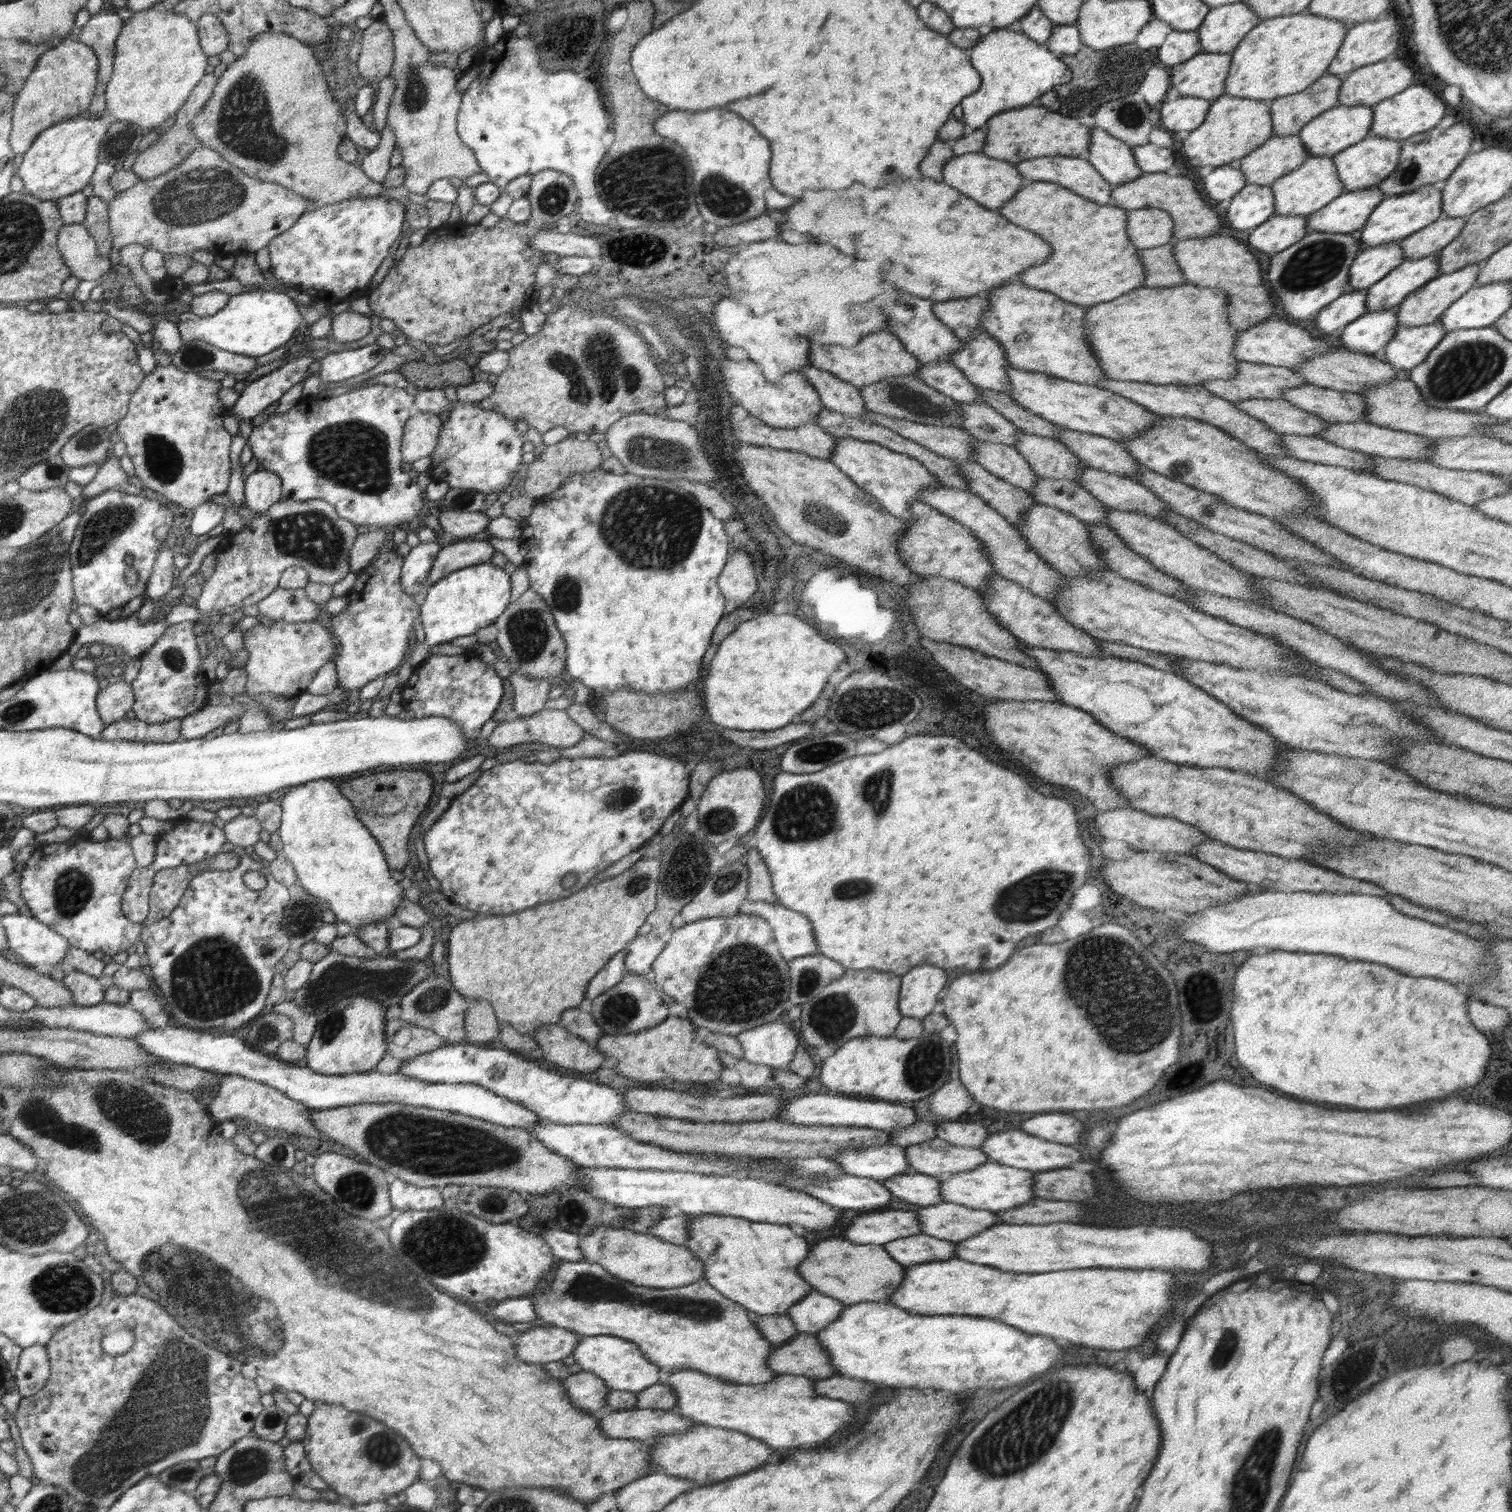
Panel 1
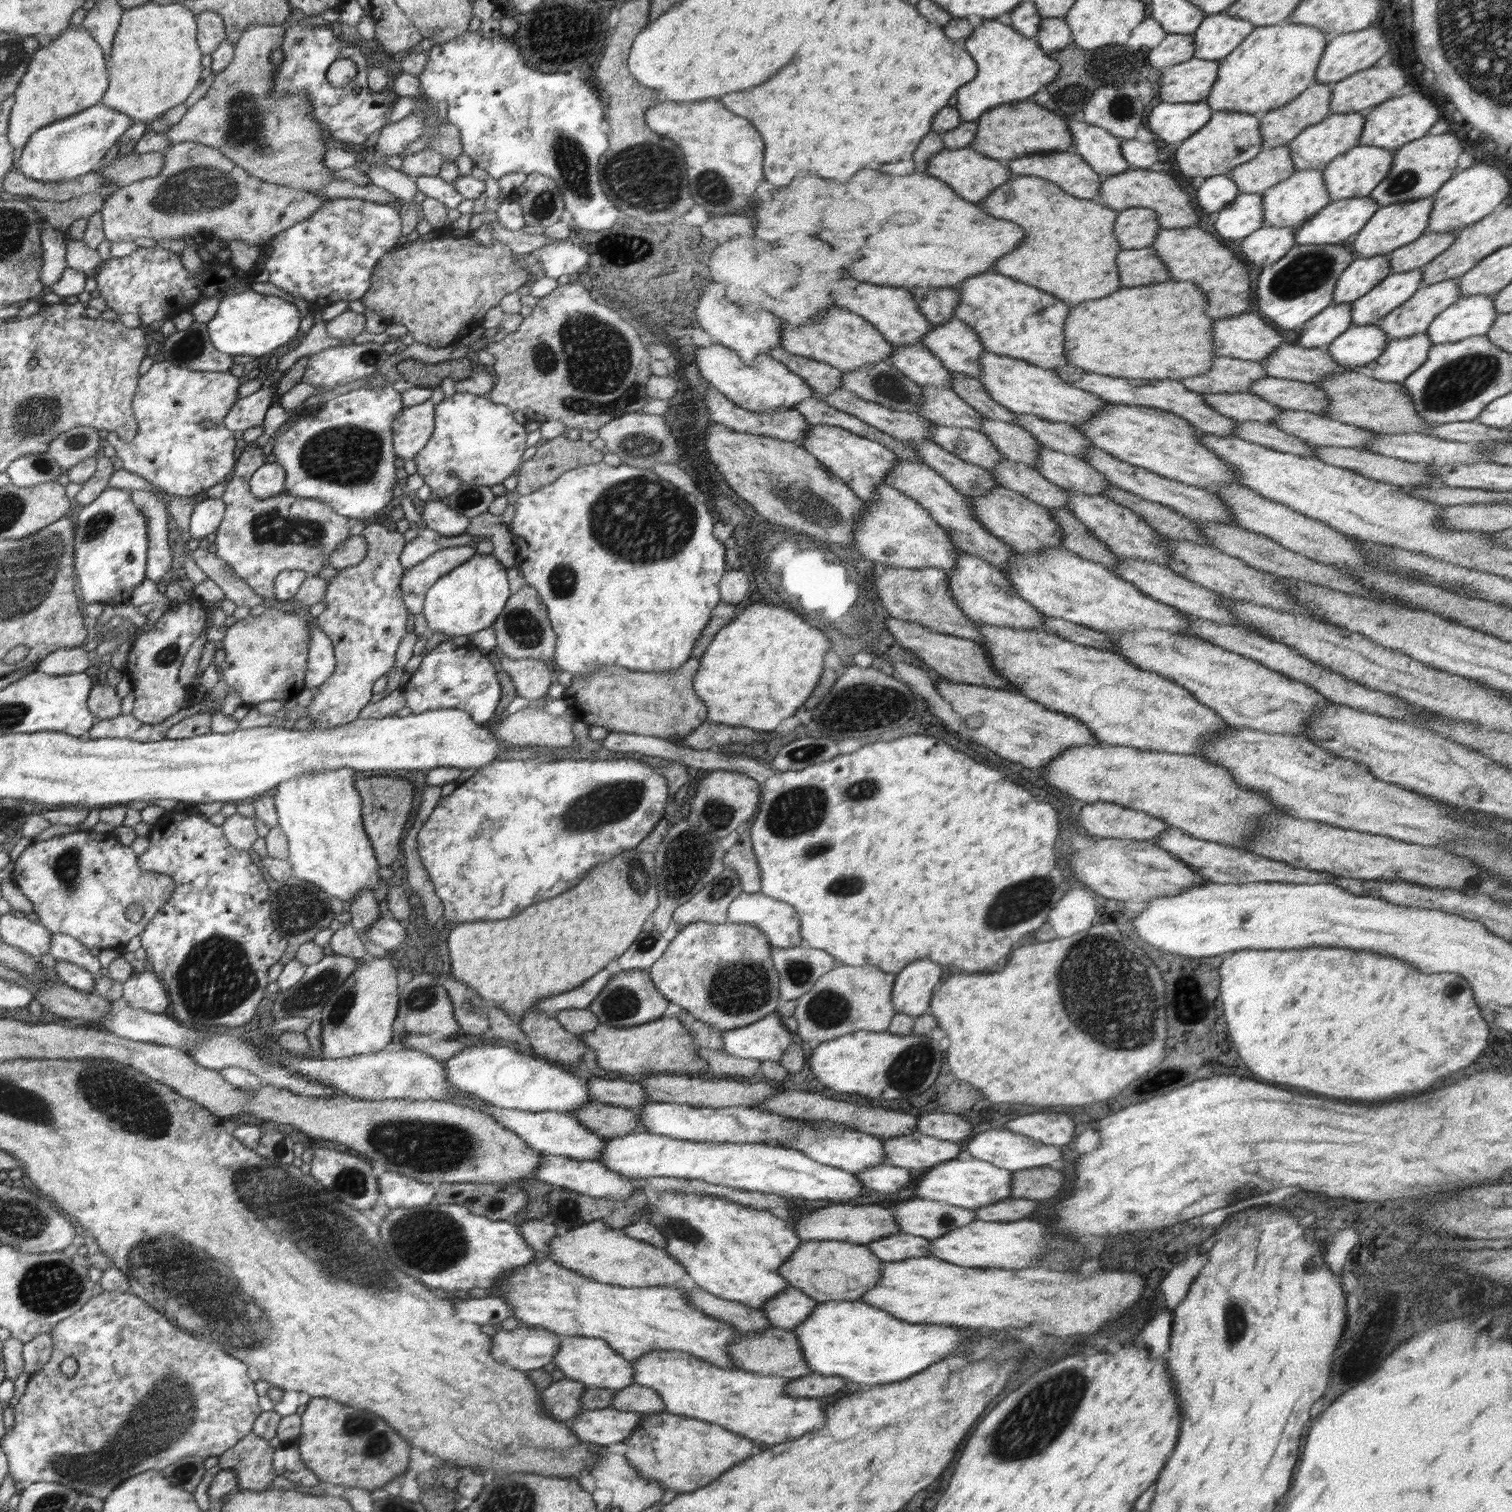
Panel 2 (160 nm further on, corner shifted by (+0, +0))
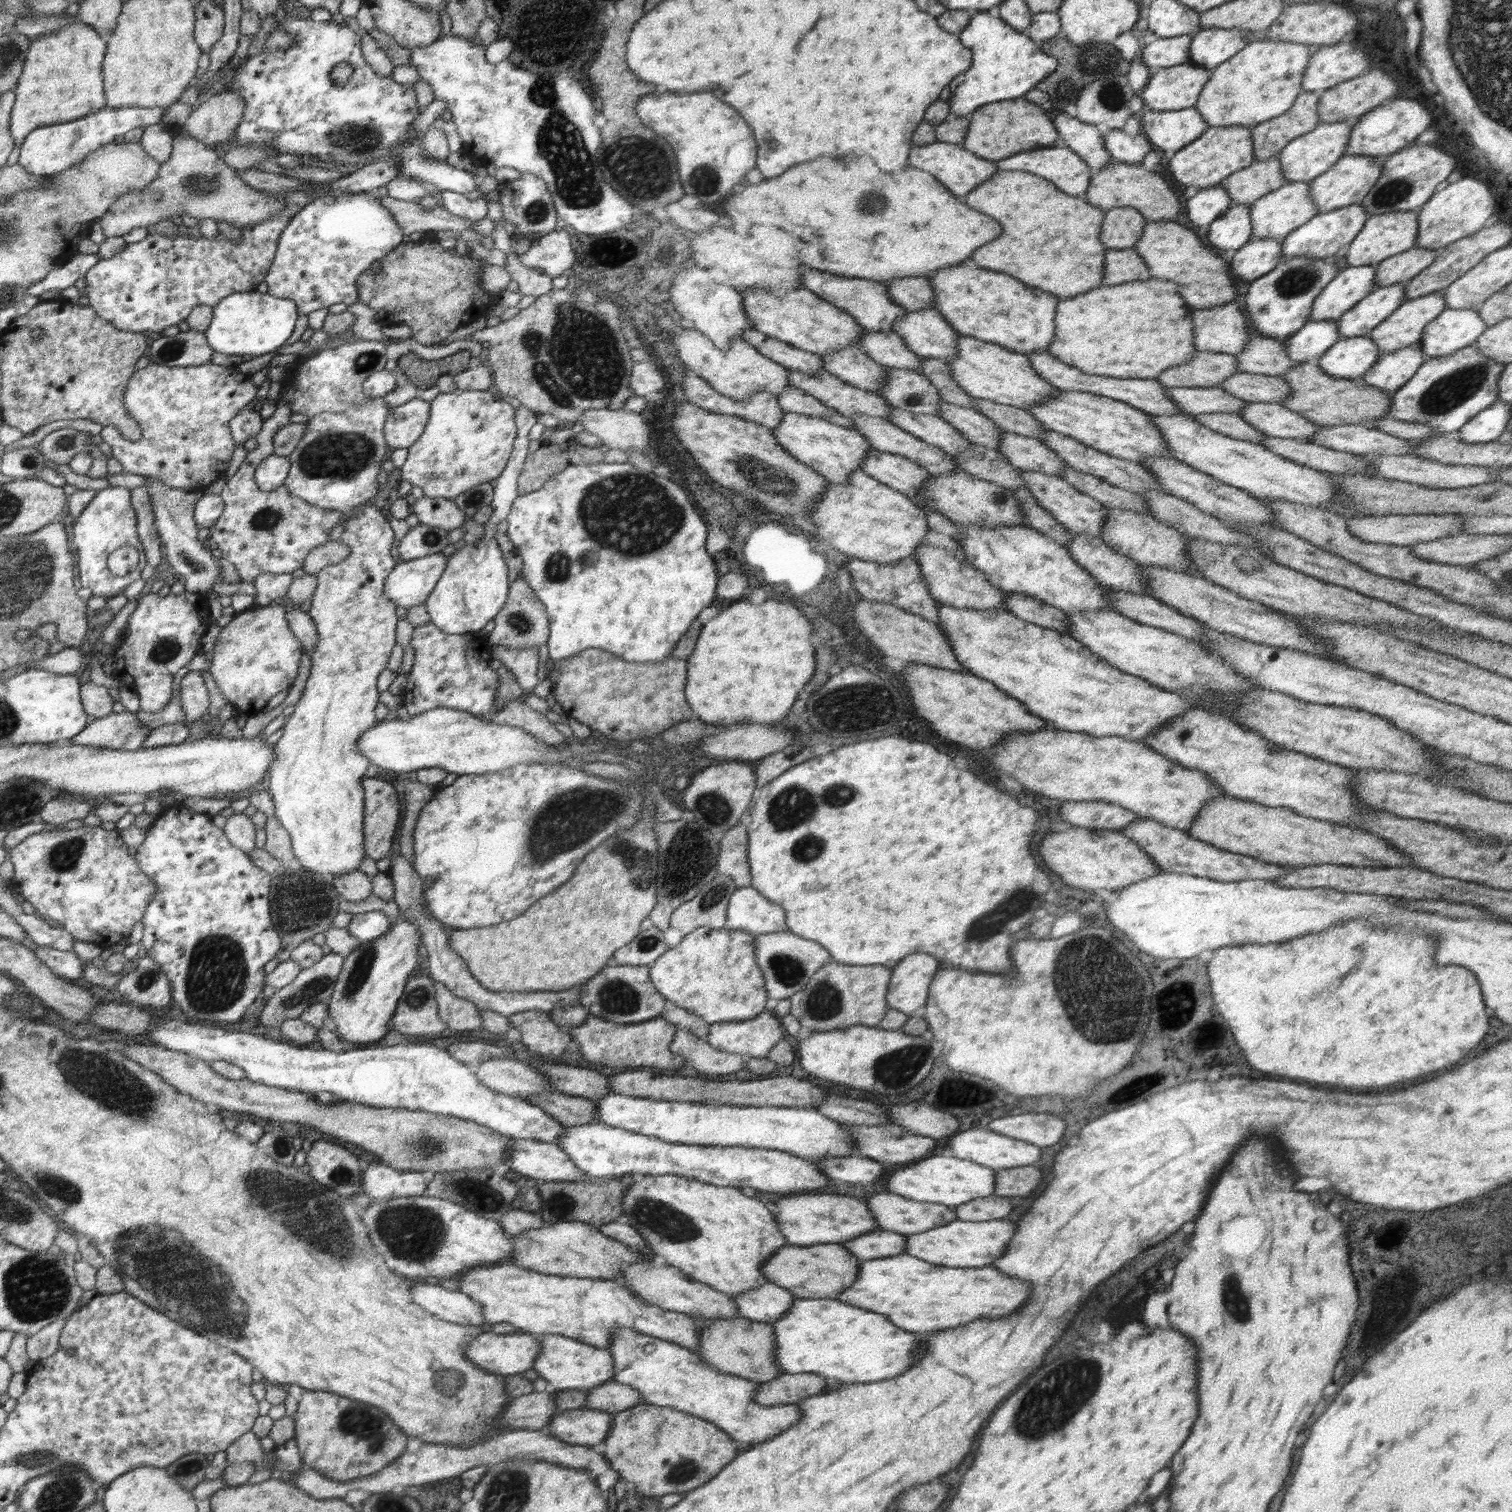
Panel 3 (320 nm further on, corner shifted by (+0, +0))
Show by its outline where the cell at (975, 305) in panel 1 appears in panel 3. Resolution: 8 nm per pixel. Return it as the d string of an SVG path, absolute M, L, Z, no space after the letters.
M926 276L893 278L882 283L886 285L889 299L908 312L933 307L934 291Z

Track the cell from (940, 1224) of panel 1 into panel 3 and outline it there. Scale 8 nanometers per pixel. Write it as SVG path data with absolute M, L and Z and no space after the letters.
M888 1191L868 1196L866 1206L880 1229L903 1235L926 1232L957 1219L945 1204L918 1202Z

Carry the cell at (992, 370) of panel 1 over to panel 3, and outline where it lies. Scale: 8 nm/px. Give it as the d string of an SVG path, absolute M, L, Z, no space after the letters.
M934 307L909 311L891 324L891 330L899 334L906 347L918 356L950 362L958 354L960 333Z

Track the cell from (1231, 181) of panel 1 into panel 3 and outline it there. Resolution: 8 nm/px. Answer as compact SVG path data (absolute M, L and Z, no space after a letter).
M1221 185L1201 189L1196 196L1186 202L1186 216L1196 227L1210 224L1221 214L1224 214L1232 201Z

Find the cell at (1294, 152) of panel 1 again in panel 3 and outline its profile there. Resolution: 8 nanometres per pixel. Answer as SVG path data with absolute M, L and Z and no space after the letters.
M1277 155L1268 160L1254 159L1248 168L1227 176L1220 185L1232 201L1230 206L1238 204L1251 206L1256 200L1280 189L1285 183Z

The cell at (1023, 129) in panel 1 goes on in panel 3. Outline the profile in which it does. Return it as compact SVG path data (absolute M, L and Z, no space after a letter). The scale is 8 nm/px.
M1021 97L988 103L977 108L972 112L967 132L960 142L961 147L986 160L1002 160L1024 150L1034 150L1038 146L1050 147L1050 144L1054 146L1060 144L1058 132L1048 114Z

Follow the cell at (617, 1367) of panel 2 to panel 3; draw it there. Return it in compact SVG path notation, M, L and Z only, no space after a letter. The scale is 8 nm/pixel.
M546 1335L543 1338L540 1352L531 1368L536 1370L538 1376L549 1382L549 1386L555 1390L589 1389L608 1381L614 1381L614 1357L607 1349L574 1340L572 1337Z

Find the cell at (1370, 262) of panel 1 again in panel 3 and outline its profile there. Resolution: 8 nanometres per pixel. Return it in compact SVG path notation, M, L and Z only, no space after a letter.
M1374 264L1350 266L1340 271L1316 296L1309 320L1339 319L1344 312L1376 289L1375 276Z

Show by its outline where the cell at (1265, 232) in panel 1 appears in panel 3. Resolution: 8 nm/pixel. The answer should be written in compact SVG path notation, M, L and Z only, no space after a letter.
M1251 238L1242 248L1232 253L1231 261L1228 262L1231 275L1248 283L1264 276L1282 261L1281 243L1282 240L1278 238Z

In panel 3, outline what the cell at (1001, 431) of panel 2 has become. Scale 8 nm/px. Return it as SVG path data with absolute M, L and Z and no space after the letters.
M942 401L939 404L937 416L948 421L970 442L998 450L999 440L1004 430L996 426L993 420L974 410L974 408L964 408L960 405Z

